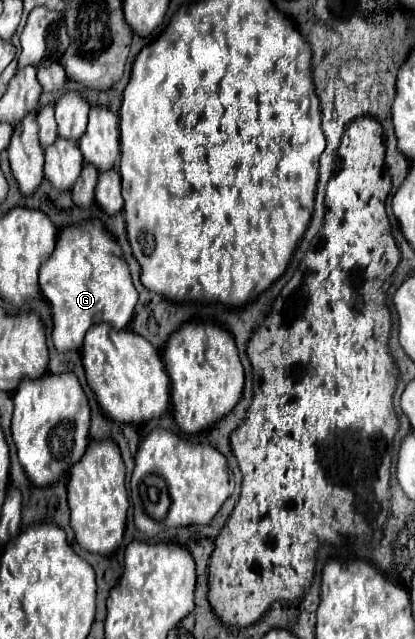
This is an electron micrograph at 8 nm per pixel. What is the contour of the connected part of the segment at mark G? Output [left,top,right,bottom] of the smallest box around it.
[40,220,138,352]

